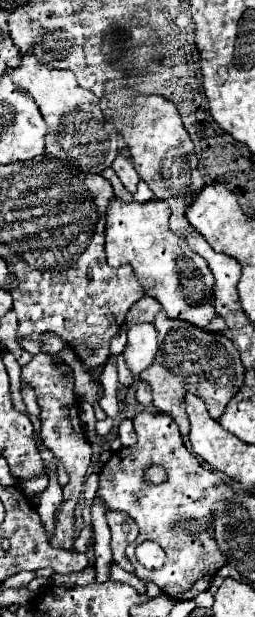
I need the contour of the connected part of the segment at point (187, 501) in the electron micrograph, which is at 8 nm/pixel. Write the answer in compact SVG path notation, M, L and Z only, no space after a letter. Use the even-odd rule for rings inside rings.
M141 412L133 418L133 424L137 444L113 452L113 456L103 464L97 496L103 498L107 508L127 512L139 526L137 540L127 548L127 558L135 566L135 576L143 582L155 582L173 600L193 600L199 592L209 588L217 568L225 564L213 538L213 522L209 514L213 512L215 502L233 502L233 490L219 474L207 470L205 464L185 448L179 426L173 418ZM153 466L165 470L165 482L145 482L145 472ZM145 540L155 540L165 550L169 566L159 572L149 572L135 560L135 546Z

